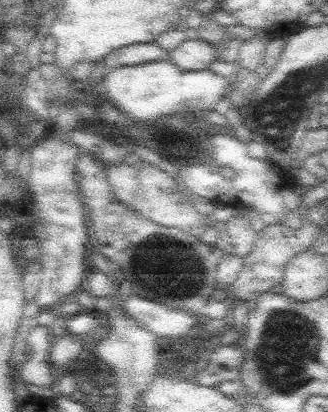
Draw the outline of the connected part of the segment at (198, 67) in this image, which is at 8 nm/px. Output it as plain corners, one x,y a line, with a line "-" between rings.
191,34
172,53
168,53
168,59
182,71
202,71
217,59
214,46

